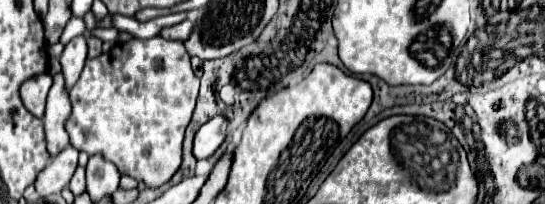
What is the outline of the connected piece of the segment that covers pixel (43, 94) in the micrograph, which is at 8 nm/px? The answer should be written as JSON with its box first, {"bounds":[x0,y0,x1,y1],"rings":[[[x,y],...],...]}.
{"bounds":[20,73,52,119],"rings":[[[50,73],[30,77],[20,87],[20,97],[22,97],[24,107],[38,119],[44,117],[44,105],[46,105],[46,97],[48,97],[50,87],[52,87]]]}

